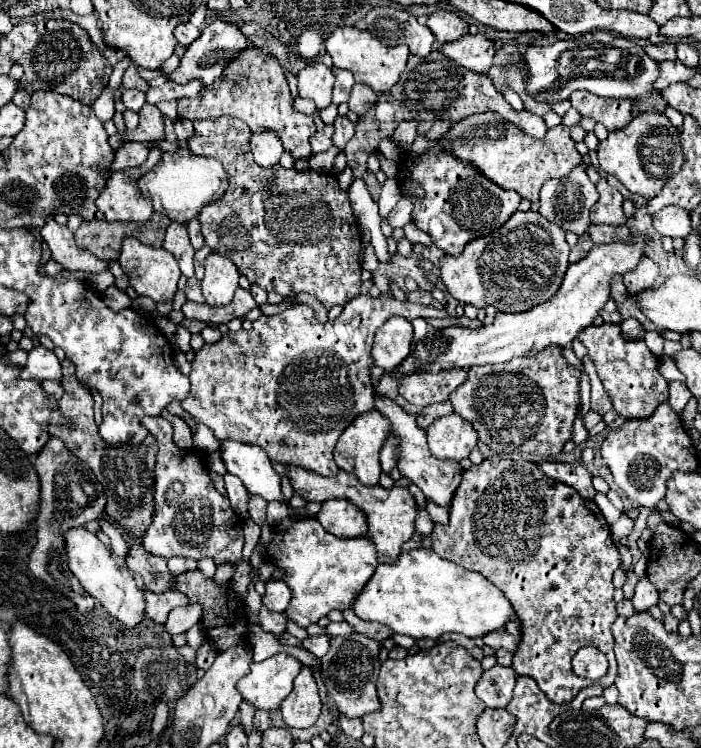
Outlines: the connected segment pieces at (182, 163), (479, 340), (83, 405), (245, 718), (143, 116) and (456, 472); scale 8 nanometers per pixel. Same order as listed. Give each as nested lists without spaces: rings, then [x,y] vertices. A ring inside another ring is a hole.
[[[189,149],[163,153],[159,163],[139,179],[139,189],[153,201],[153,209],[177,223],[187,223],[201,213],[205,205],[219,199],[227,189],[227,171],[213,157],[201,157]]]
[[[631,235],[631,241],[615,241],[609,245],[593,245],[587,257],[577,263],[571,263],[559,291],[545,303],[523,311],[523,313],[497,313],[491,325],[483,325],[477,329],[469,327],[431,327],[425,319],[417,317],[411,321],[415,335],[411,343],[411,357],[395,369],[395,373],[411,373],[411,371],[449,371],[453,367],[471,369],[475,365],[487,363],[505,363],[513,357],[533,357],[545,347],[551,345],[571,345],[571,341],[587,327],[593,325],[595,317],[603,309],[609,299],[609,285],[615,275],[625,275],[637,267],[645,249],[649,245],[649,237]]]
[[[61,361],[63,367],[63,377],[61,377],[61,387],[63,387],[63,397],[57,403],[59,413],[69,419],[69,425],[51,425],[49,433],[53,437],[59,437],[71,453],[75,453],[83,463],[91,467],[95,473],[97,481],[105,487],[107,493],[107,507],[105,513],[119,521],[119,525],[127,527],[129,533],[135,537],[143,535],[143,529],[151,523],[151,485],[153,485],[153,467],[155,467],[155,455],[157,455],[157,441],[153,435],[147,435],[141,445],[107,445],[99,437],[99,429],[93,421],[93,397],[87,387],[79,385],[75,377],[75,367],[71,361]]]
[[[241,703],[239,711],[241,711],[241,725],[243,725],[243,729],[245,729],[245,731],[255,731],[255,729],[257,729],[257,727],[253,725],[255,711],[253,711],[247,703]]]
[[[147,103],[139,111],[139,125],[137,125],[137,129],[125,129],[123,133],[111,135],[109,137],[109,145],[113,149],[119,149],[121,141],[125,141],[125,143],[131,143],[131,141],[147,143],[147,141],[155,141],[155,139],[163,139],[161,111],[157,109],[157,106]]]
[[[375,395],[375,409],[387,417],[391,421],[391,433],[399,439],[397,445],[397,467],[403,473],[403,477],[411,479],[413,485],[417,485],[427,499],[435,501],[437,505],[449,509],[449,501],[451,501],[451,493],[455,493],[459,481],[461,481],[461,465],[457,461],[451,459],[437,459],[429,447],[427,447],[427,439],[425,439],[425,431],[417,427],[415,419],[401,409],[393,399],[387,399],[383,395]]]

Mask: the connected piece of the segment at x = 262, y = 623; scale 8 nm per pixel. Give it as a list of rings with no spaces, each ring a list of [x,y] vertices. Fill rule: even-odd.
[[[261,605],[257,617],[259,617],[259,627],[263,631],[269,631],[275,635],[281,635],[285,631],[285,615],[283,613],[275,613],[275,611],[267,609],[265,605]]]

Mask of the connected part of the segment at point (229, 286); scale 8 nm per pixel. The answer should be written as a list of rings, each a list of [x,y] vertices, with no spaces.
[[[211,253],[205,259],[205,277],[201,281],[203,297],[207,305],[223,307],[233,299],[233,293],[239,285],[239,271],[235,263],[227,257]]]

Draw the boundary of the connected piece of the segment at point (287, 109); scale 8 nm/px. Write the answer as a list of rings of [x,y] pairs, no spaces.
[[[249,49],[247,53],[241,53],[241,57],[235,57],[231,65],[227,65],[227,73],[223,75],[223,81],[215,81],[215,85],[205,87],[203,93],[195,99],[179,99],[179,119],[219,119],[223,115],[243,119],[253,133],[259,131],[273,131],[281,139],[283,147],[295,157],[305,159],[311,155],[309,137],[315,133],[315,123],[309,115],[297,113],[293,109],[293,97],[287,87],[285,73],[277,59],[269,53],[263,53],[261,49]]]

